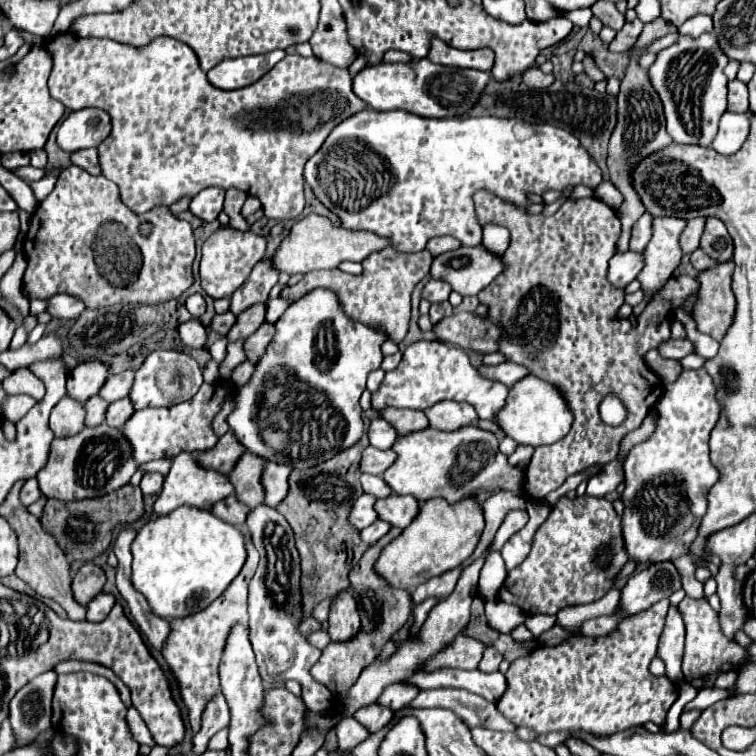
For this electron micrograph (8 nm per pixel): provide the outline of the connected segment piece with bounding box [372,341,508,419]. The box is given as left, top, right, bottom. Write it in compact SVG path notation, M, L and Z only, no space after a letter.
M416 341L406 347L400 365L386 373L382 387L372 395L372 407L376 411L384 407L408 407L408 409L426 409L438 401L468 401L478 409L478 417L494 419L494 413L504 405L508 387L502 383L486 381L478 375L478 371L470 365L468 355L462 347L444 345L442 341Z

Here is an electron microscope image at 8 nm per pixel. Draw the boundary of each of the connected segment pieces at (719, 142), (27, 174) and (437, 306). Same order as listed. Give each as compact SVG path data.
M726 111L726 113L720 117L720 129L718 129L716 137L714 137L712 147L714 147L718 153L732 155L732 153L736 153L736 149L740 149L742 143L746 141L748 129L750 129L750 121L748 121L746 115L738 115L738 113Z
M31 165L20 167L13 173L28 182L40 180L46 174L45 169L38 169Z
M450 301L434 303L434 305L430 307L430 319L432 319L432 323L438 323L440 319L444 319L444 317L448 317L448 315L452 315L452 305L450 305Z

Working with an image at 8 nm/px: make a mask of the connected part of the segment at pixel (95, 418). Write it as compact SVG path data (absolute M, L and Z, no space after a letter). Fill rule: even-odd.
M98 395L96 397L90 397L86 403L84 403L84 411L86 411L86 419L84 419L84 425L86 427L96 427L104 421L104 415L106 415L106 401L102 401Z

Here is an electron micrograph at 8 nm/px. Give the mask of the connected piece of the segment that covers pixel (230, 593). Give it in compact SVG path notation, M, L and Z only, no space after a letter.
M244 527L244 539L246 539L246 563L238 577L230 583L230 589L210 605L210 609L204 609L202 613L194 613L190 617L184 617L182 621L172 621L172 633L170 633L170 645L166 645L166 663L176 679L176 689L178 695L188 709L188 723L192 731L196 733L200 729L200 715L210 697L218 691L220 681L218 681L218 663L222 655L222 645L232 629L234 623L248 625L248 611L246 611L246 599L248 599L248 581L252 579L256 565L258 565L258 551L252 543L250 531Z

